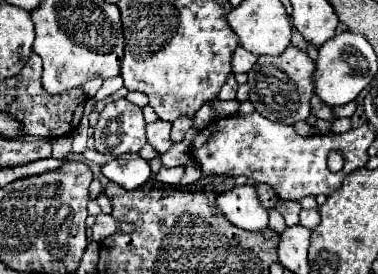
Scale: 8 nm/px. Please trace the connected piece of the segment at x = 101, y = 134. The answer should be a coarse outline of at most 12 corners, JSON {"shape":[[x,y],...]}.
{"shape":[[107,103],[93,137],[99,153],[137,153],[147,141],[141,107]]}

